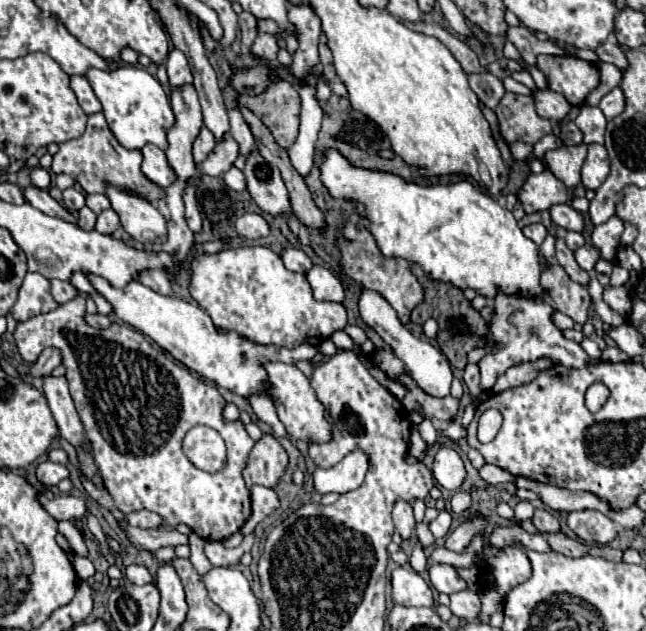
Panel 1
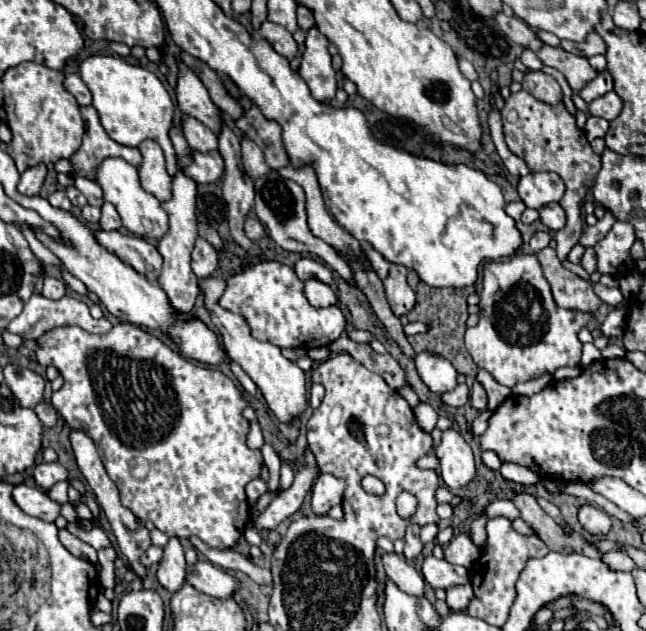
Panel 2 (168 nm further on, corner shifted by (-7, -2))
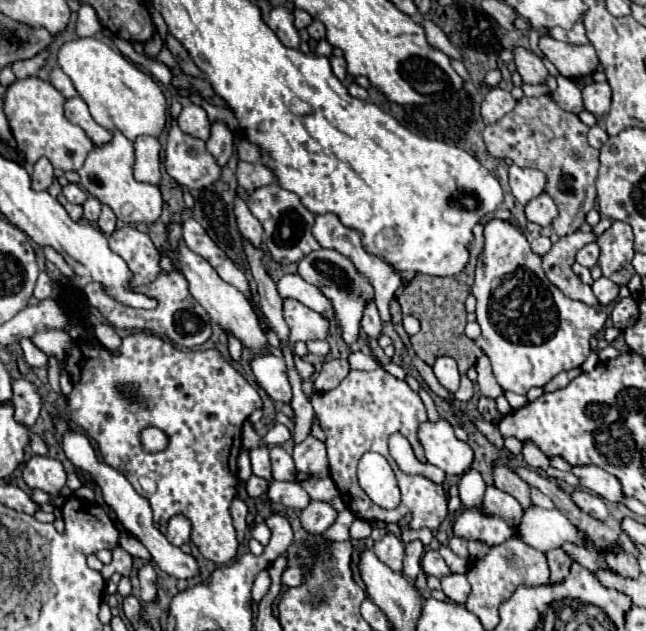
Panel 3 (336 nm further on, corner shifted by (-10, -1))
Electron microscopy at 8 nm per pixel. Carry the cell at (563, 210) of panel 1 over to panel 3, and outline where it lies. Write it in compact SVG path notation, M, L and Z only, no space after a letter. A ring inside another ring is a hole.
M540 194L540 196L532 198L532 200L526 204L524 212L526 212L528 222L536 222L536 224L540 224L540 226L550 226L552 220L554 220L556 214L558 214L558 212L556 212L556 206L554 206L554 202L552 202L552 198L550 198L548 194Z

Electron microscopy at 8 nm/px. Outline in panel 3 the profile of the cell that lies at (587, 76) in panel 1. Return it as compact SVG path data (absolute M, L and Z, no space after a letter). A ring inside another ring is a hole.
M548 34L540 36L538 40L540 50L544 56L558 68L558 72L566 78L578 78L578 76L588 76L596 70L598 58L596 52L590 44L568 44L568 42L558 42L550 38Z

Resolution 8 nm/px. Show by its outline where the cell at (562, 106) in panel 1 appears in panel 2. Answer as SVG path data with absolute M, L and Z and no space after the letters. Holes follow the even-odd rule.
M527 71L523 79L523 89L529 91L535 99L553 107L563 101L563 91L559 83L541 71Z

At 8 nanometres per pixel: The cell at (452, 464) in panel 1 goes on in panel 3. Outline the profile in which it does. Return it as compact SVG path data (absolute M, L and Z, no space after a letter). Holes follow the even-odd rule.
M444 418L438 422L422 422L422 426L418 426L418 440L428 462L442 468L446 474L462 476L474 460L472 448L454 436L452 424Z

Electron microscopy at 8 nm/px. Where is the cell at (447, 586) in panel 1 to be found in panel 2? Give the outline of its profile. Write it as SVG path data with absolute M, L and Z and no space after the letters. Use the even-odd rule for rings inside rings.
M427 557L423 563L423 577L433 589L447 589L469 583L469 571L461 565L451 565L445 559Z

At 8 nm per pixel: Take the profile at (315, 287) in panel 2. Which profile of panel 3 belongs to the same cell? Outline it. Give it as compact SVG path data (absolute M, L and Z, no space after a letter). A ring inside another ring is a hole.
M298 274L282 276L276 286L278 286L278 294L282 296L282 300L292 298L318 314L328 314L330 310L330 302L320 294L320 290L308 284L306 280L302 280Z

